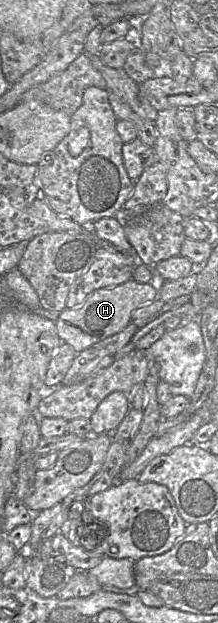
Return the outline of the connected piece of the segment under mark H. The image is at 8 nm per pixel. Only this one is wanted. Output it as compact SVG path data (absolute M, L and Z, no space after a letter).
M131 279L116 287L100 288L92 292L85 302L77 308L65 308L56 320L56 330L63 341L79 353L93 344L122 331L131 321L131 315L141 305L158 298L155 280L140 283Z

